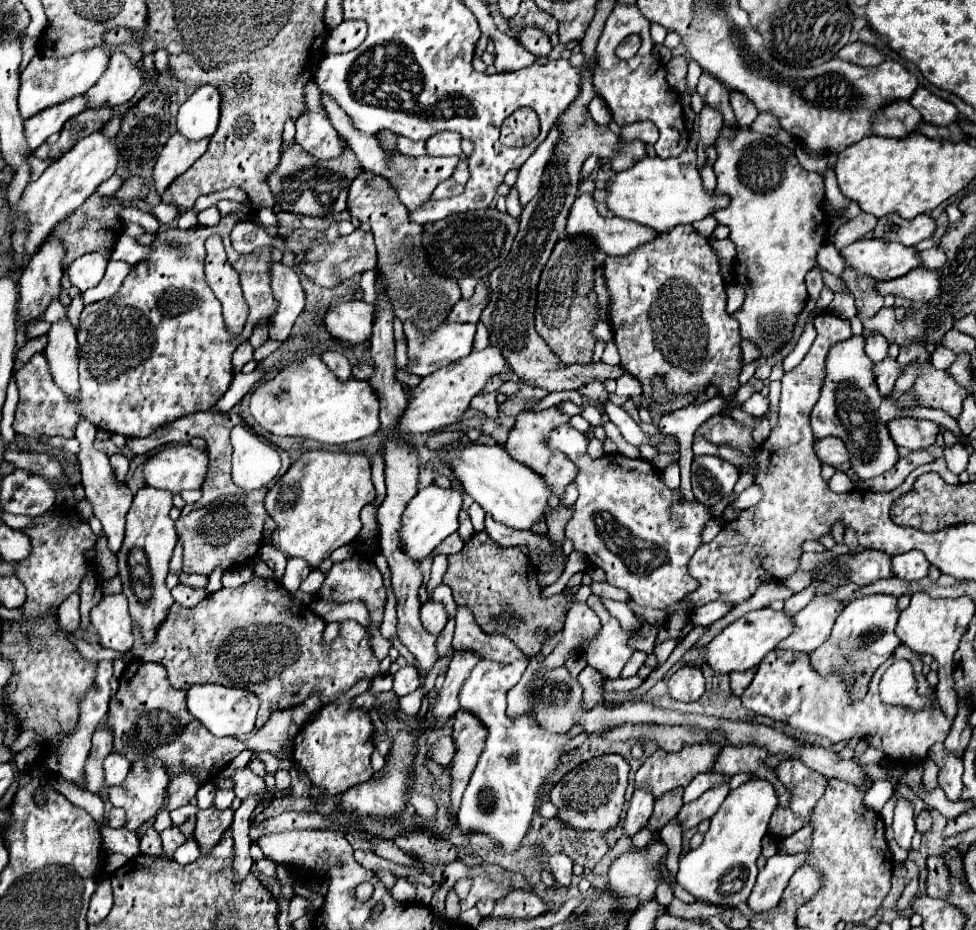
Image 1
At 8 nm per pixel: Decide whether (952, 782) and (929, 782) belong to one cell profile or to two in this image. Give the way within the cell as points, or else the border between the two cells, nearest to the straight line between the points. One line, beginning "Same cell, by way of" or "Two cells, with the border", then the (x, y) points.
Two cells, with the border (929, 757), (932, 758), (932, 760), (934, 760), (934, 762), (937, 764), (937, 786)

